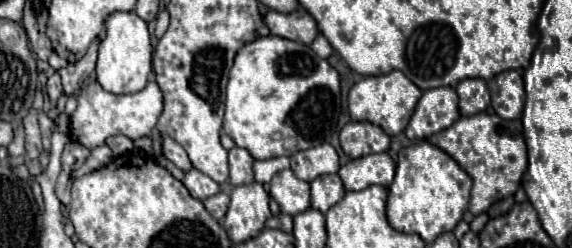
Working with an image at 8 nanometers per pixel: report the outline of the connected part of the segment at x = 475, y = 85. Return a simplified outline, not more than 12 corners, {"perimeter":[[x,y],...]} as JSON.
{"perimeter":[[482,78],[456,86],[462,116],[484,112],[490,92]]}

